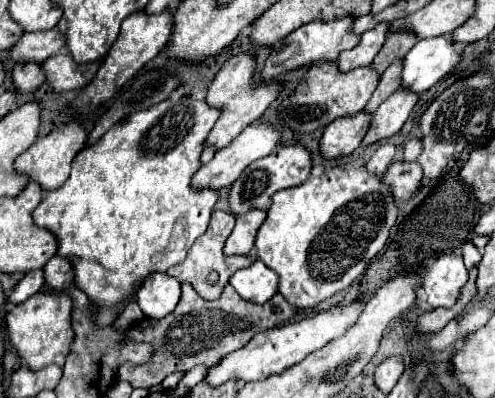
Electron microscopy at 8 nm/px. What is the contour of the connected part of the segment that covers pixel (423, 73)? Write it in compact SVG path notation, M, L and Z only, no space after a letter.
M437 36L419 40L405 56L403 88L425 92L447 76L461 60L451 36Z

